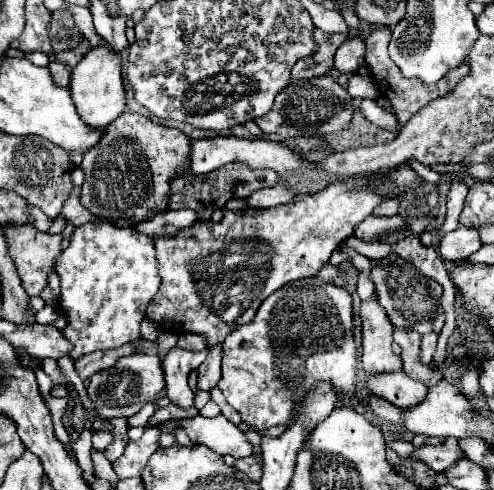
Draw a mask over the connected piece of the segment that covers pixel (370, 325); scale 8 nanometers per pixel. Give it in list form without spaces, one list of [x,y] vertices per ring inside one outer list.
[[[376,293],[362,301],[360,305],[360,319],[362,319],[362,365],[366,373],[384,373],[384,371],[398,371],[402,369],[402,359],[392,353],[392,323],[384,307],[380,307]]]

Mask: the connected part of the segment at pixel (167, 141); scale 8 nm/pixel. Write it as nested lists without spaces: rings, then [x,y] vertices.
[[[126,111],[110,123],[102,139],[84,153],[80,165],[84,171],[80,201],[92,215],[108,221],[124,219],[138,225],[168,209],[170,183],[190,169],[190,153],[190,139],[180,129],[156,125],[140,113]]]

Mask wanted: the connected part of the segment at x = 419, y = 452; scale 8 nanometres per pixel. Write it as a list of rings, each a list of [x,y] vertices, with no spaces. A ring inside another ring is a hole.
[[[452,436],[447,437],[446,443],[442,443],[442,445],[427,447],[423,444],[415,447],[410,455],[412,461],[422,461],[436,473],[442,473],[446,467],[456,463],[456,459],[462,459],[462,457],[464,457],[464,453],[458,447],[458,440]]]

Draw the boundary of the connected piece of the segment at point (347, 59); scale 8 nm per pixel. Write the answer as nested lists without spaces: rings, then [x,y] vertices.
[[[362,37],[346,39],[346,43],[340,45],[334,55],[336,71],[344,75],[354,75],[358,71],[358,65],[364,61],[364,53],[366,53],[366,45]]]

